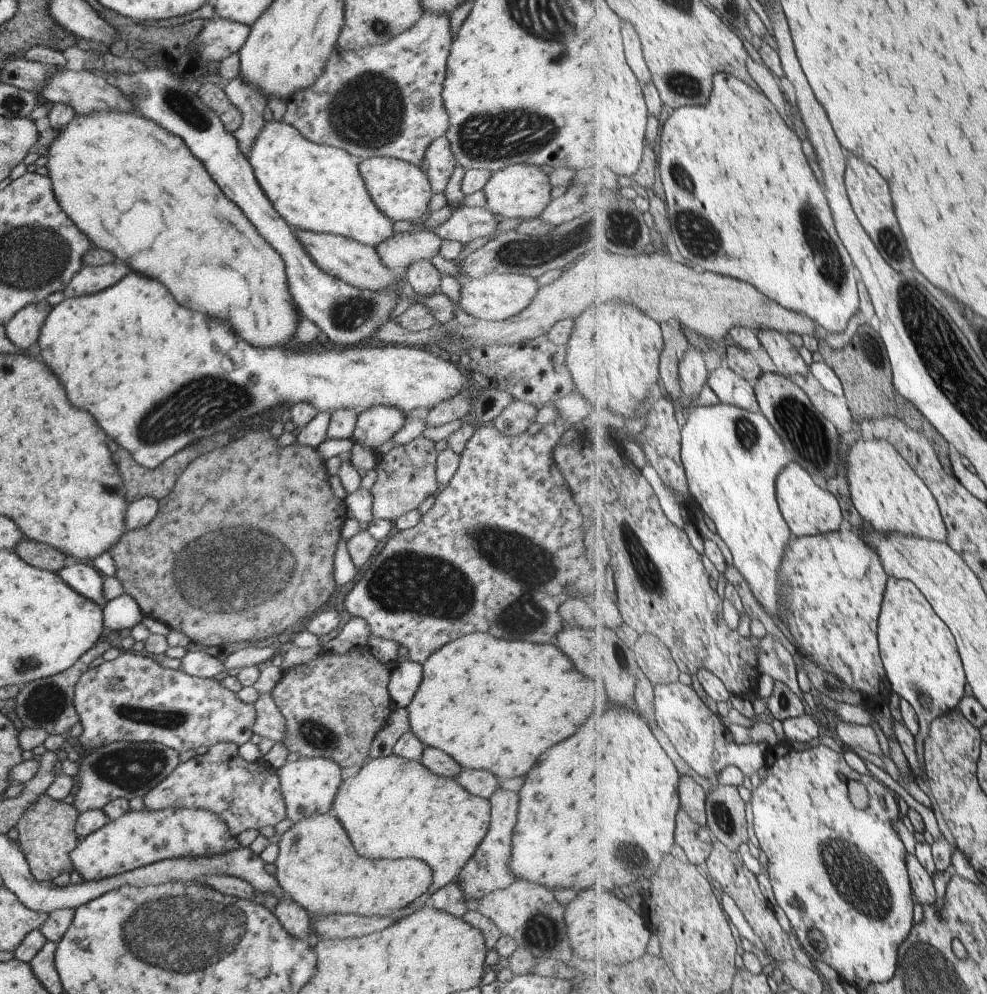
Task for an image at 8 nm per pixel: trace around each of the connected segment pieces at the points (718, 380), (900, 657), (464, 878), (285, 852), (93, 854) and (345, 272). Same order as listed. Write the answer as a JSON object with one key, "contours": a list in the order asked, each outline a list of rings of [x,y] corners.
{"contours":[[[[729,366],[718,367],[712,371],[708,386],[721,403],[753,412],[760,410],[754,386]]],[[[897,577],[888,578],[888,588],[885,591],[878,632],[889,688],[899,697],[907,699],[917,711],[919,734],[913,736],[913,739],[917,761],[922,765],[923,742],[930,735],[931,724],[936,718],[942,717],[947,712],[955,711],[965,698],[965,686],[967,686],[968,678],[960,648],[952,628],[949,628],[949,625],[937,614],[925,593],[913,581]]],[[[497,788],[488,801],[490,802],[490,821],[487,832],[457,876],[457,883],[461,886],[460,890],[464,894],[464,900],[477,902],[482,894],[507,888],[516,879],[509,870],[508,860],[511,850],[510,838],[518,809],[517,792]]],[[[331,812],[325,814],[313,815],[294,823],[286,832],[281,835],[280,840],[277,842],[279,848],[278,856],[273,862],[275,865],[274,877],[277,879],[279,886],[288,894],[289,898],[299,905],[307,914],[309,914],[309,920],[311,915],[321,914],[359,914],[359,916],[389,916],[397,910],[402,910],[407,907],[415,898],[419,898],[423,892],[432,885],[432,872],[429,866],[421,860],[413,860],[413,858],[407,858],[407,860],[365,860],[361,856],[357,856],[357,852],[353,850],[345,830],[341,828],[342,824],[335,818]]],[[[163,809],[162,811],[128,810],[123,816],[114,821],[108,821],[99,830],[80,838],[79,844],[69,853],[72,870],[78,872],[83,881],[96,881],[105,877],[112,877],[122,872],[139,868],[161,859],[181,857],[185,855],[201,856],[222,853],[236,849],[239,844],[235,837],[229,834],[227,825],[220,816],[201,809]]],[[[291,228],[291,230],[309,258],[330,277],[338,278],[355,288],[372,291],[388,287],[399,279],[396,274],[381,264],[374,247],[361,245],[353,239],[341,235],[316,233],[295,228]]]]}

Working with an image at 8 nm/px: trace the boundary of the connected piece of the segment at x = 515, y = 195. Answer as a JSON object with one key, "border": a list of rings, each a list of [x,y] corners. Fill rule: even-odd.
{"border":[[[523,163],[512,164],[495,171],[482,188],[487,210],[491,211],[492,215],[499,214],[505,219],[537,216],[550,201],[549,190],[551,188],[547,175],[547,169]]]}

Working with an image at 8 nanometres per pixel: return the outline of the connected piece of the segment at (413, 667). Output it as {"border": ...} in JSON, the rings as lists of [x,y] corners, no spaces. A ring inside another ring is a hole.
{"border":[[[404,661],[393,668],[389,675],[387,690],[394,708],[406,707],[413,698],[422,677],[422,666],[413,661]]]}

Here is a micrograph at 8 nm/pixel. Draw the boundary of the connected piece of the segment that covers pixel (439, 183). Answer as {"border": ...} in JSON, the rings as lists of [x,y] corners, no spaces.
{"border":[[[445,136],[437,137],[426,146],[422,156],[422,164],[423,168],[421,169],[427,175],[432,195],[443,193],[451,178],[453,168],[456,166]]]}

